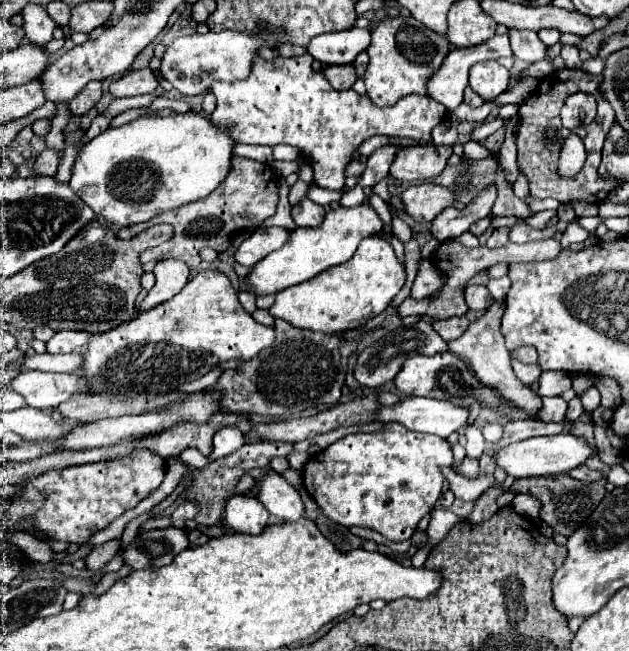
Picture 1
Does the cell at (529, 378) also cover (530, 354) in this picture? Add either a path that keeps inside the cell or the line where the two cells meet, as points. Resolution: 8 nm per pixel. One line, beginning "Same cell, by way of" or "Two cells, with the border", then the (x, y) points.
Two cells, with the border (512, 360), (516, 359), (526, 364), (538, 363)

